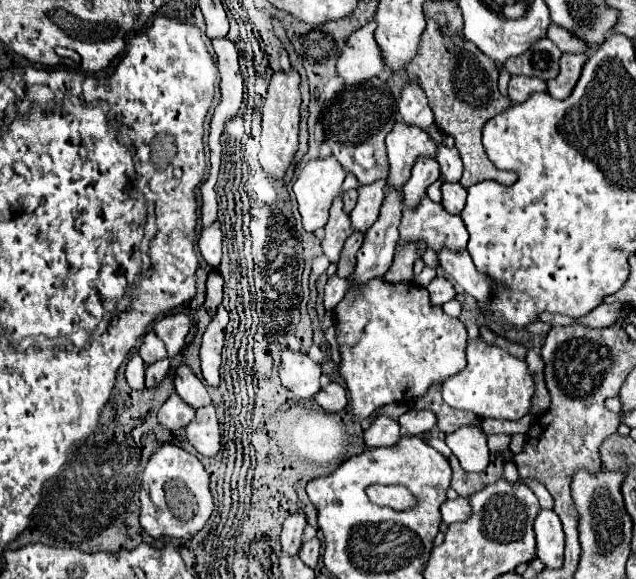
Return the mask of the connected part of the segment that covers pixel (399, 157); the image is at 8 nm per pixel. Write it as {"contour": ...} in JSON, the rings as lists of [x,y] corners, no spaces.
{"contour":[[[394,124],[392,132],[386,136],[388,146],[388,160],[390,160],[390,176],[388,188],[402,190],[404,184],[410,180],[412,166],[418,158],[436,158],[436,142],[430,136],[408,124]]]}

